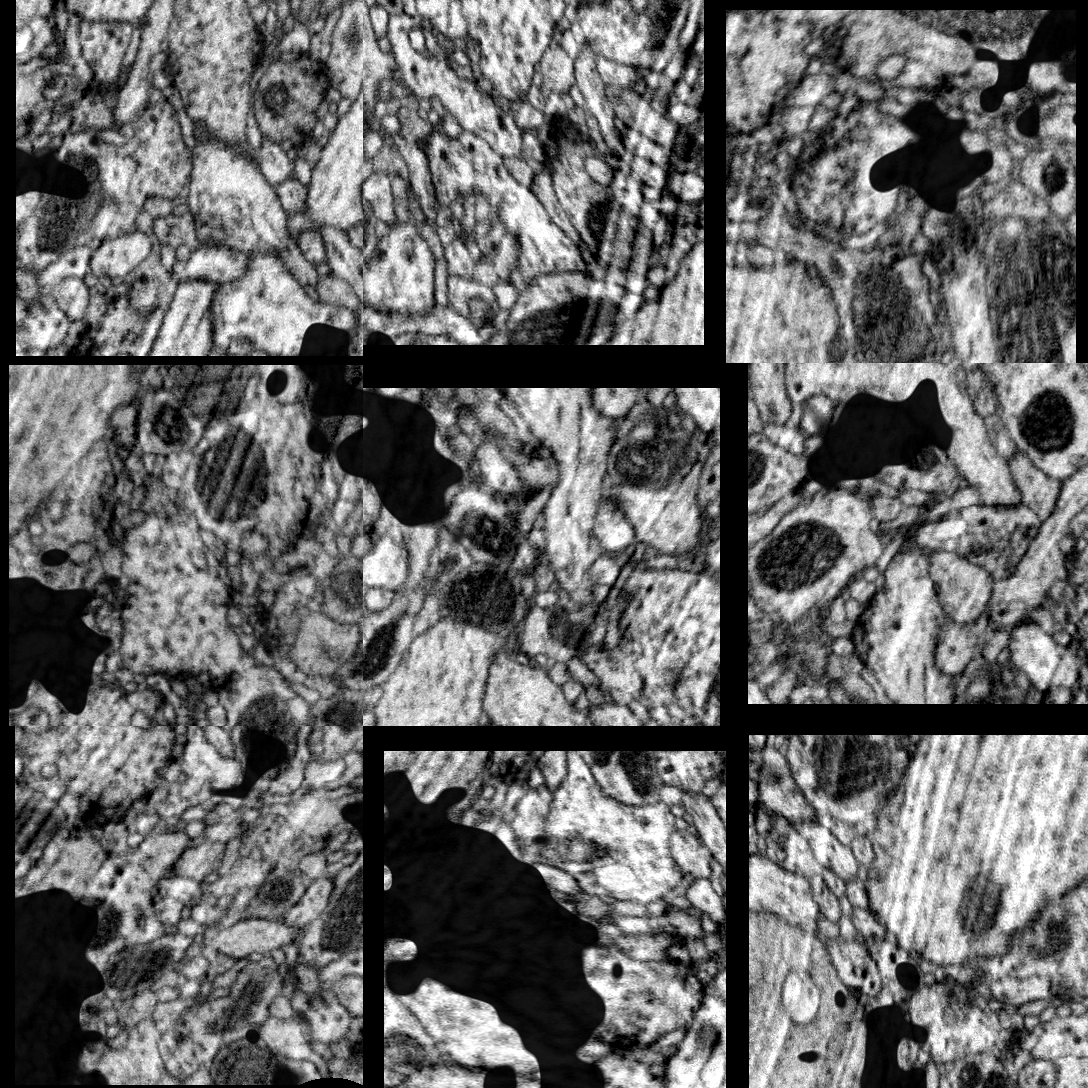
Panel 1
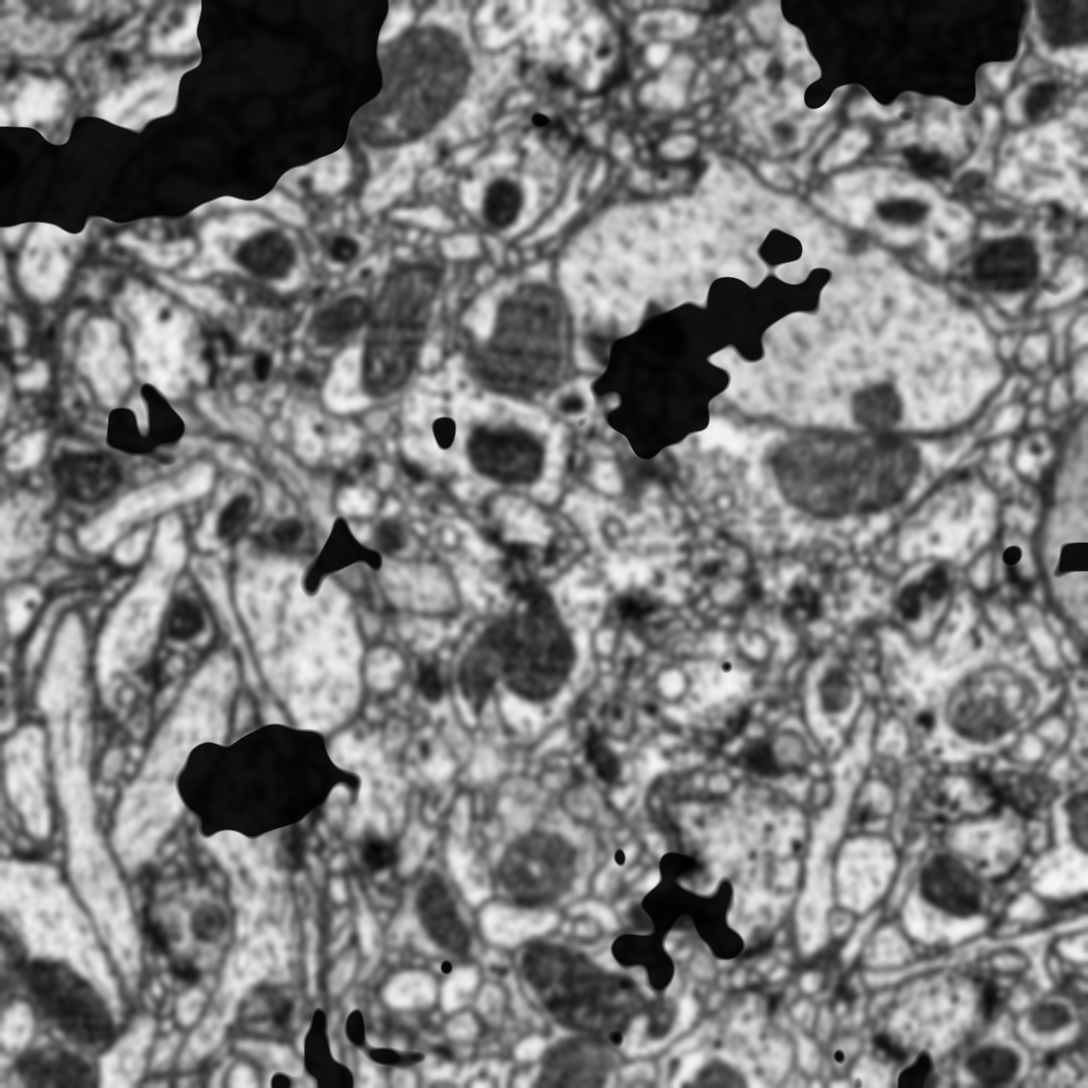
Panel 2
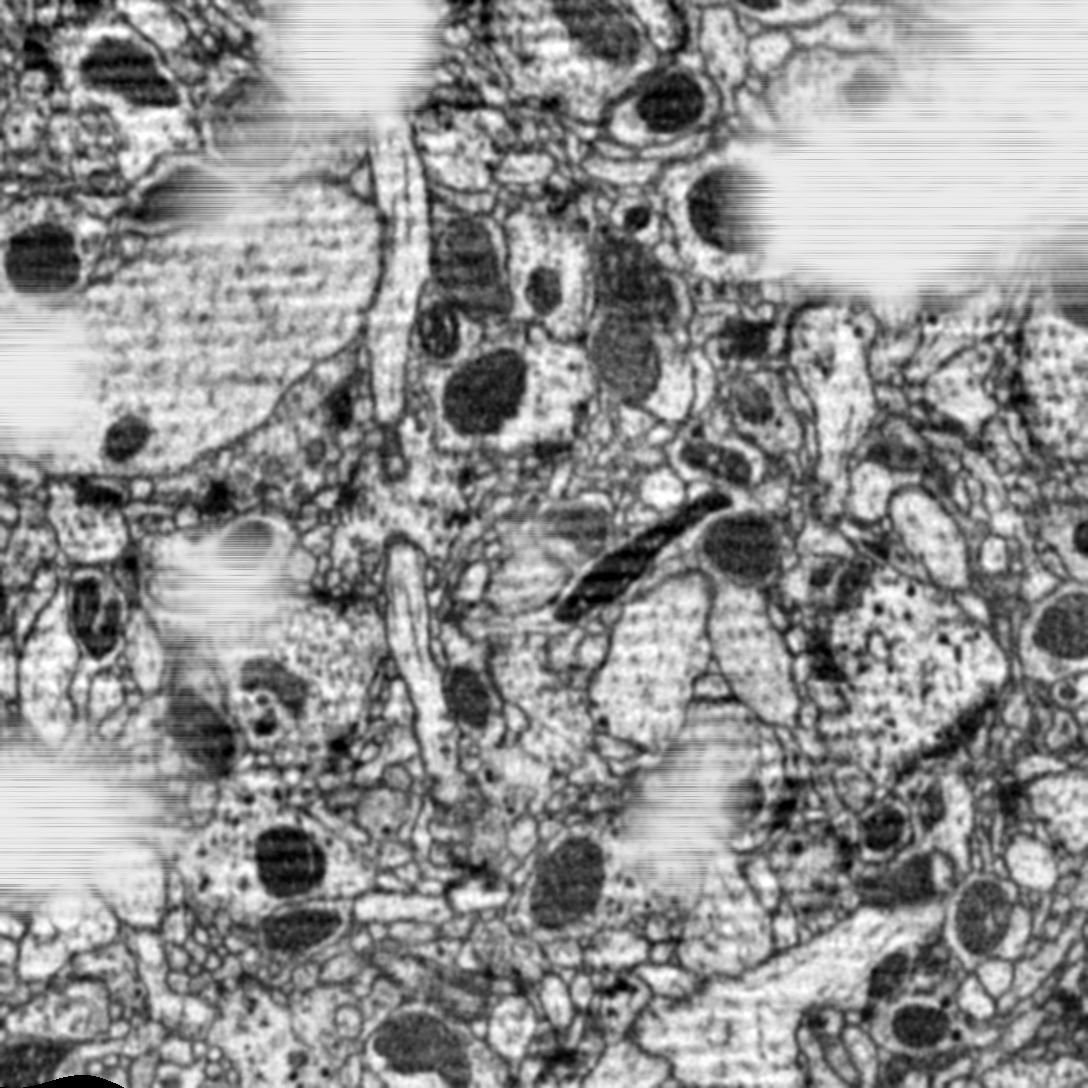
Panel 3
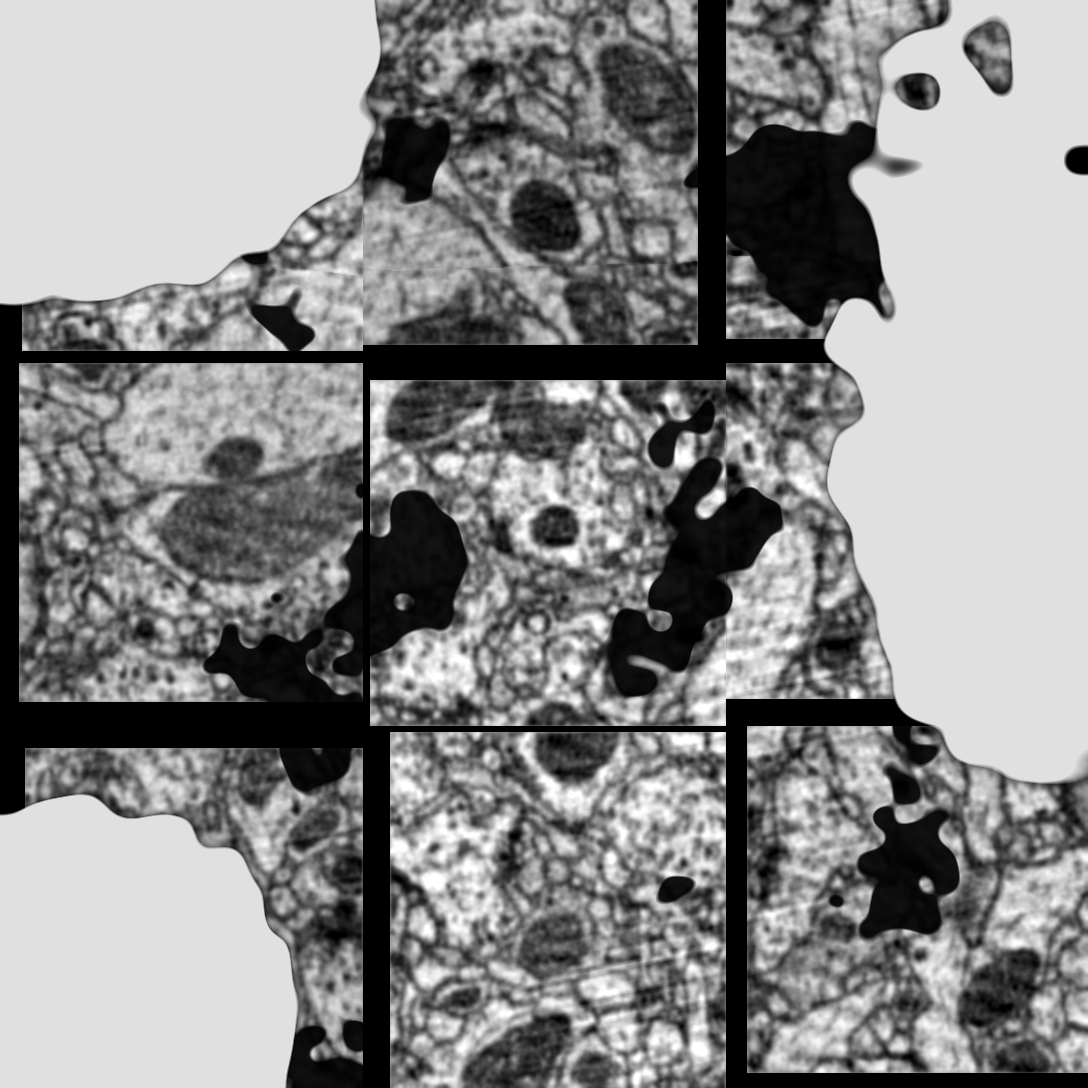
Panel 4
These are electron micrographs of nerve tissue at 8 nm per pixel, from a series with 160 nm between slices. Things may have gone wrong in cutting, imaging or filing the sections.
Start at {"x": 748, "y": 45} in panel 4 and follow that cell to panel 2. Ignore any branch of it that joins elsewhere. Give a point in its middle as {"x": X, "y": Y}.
{"x": 122, "y": 100}

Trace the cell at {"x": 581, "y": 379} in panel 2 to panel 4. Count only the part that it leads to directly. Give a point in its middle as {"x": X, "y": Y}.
{"x": 480, "y": 463}

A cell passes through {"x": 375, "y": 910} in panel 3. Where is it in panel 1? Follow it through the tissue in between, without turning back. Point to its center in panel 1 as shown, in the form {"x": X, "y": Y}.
{"x": 256, "y": 936}

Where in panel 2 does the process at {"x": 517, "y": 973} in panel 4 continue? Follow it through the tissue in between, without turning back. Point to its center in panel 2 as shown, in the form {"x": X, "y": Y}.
{"x": 608, "y": 877}

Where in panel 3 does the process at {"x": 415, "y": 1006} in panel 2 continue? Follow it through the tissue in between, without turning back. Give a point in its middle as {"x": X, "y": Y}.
{"x": 610, "y": 951}

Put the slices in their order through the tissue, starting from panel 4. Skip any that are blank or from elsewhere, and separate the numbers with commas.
4, 2, 1, 3

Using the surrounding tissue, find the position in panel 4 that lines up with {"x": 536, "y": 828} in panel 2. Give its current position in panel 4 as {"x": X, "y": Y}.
{"x": 556, "y": 912}

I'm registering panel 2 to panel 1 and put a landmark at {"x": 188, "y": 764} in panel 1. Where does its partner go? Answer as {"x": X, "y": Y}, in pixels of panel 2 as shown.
{"x": 637, "y": 700}

